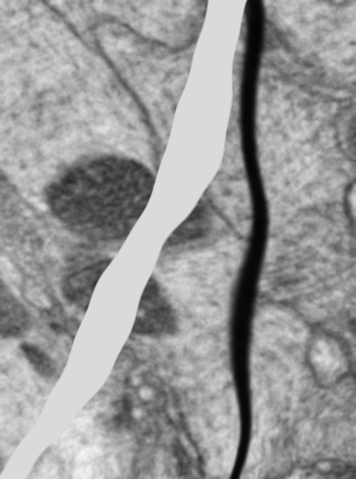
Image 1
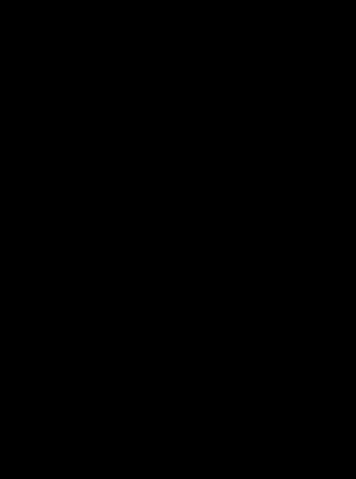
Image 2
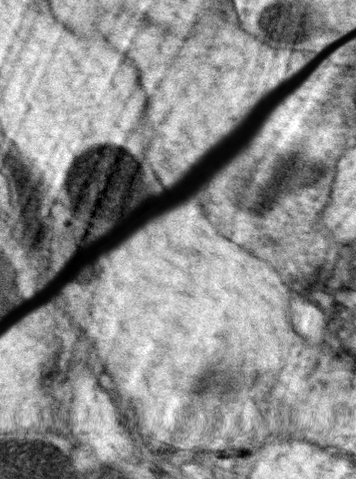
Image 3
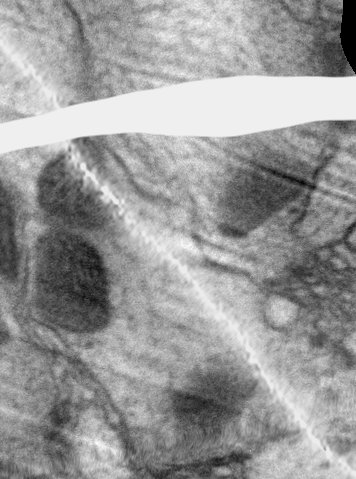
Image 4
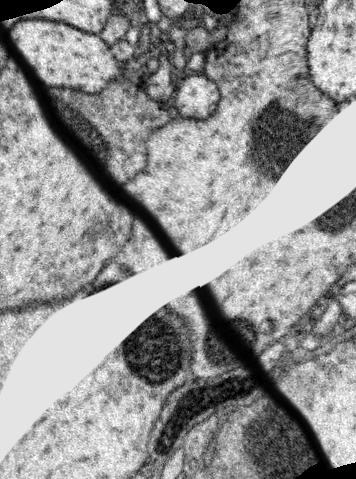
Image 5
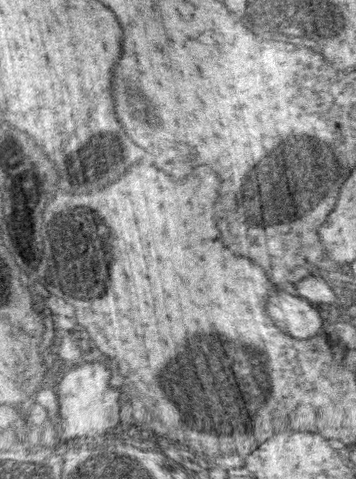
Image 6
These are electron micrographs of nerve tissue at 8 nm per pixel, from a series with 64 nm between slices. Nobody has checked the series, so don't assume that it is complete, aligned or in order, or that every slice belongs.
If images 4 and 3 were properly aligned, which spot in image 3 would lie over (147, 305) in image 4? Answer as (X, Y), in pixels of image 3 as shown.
(130, 262)

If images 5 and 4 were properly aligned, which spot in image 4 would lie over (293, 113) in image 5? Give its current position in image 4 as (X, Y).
(241, 411)

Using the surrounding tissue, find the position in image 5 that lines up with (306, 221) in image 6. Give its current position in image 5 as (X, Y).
(90, 112)

